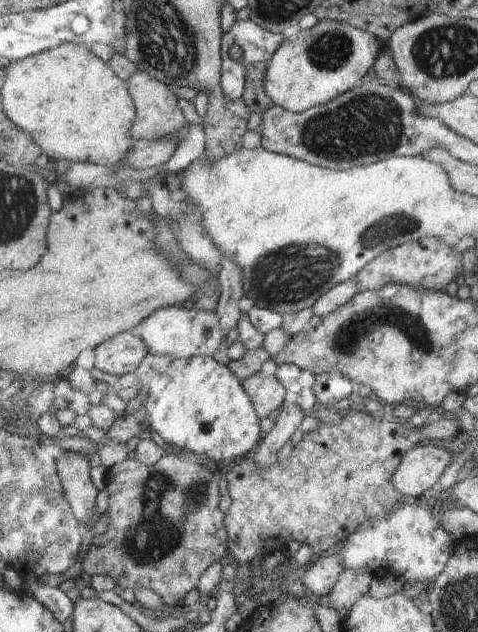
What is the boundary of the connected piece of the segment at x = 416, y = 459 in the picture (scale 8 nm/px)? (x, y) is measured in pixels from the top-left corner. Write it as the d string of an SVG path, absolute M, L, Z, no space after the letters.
M425 444L415 446L401 458L399 472L393 474L393 486L399 488L407 500L414 500L419 494L433 493L454 458L448 448Z

